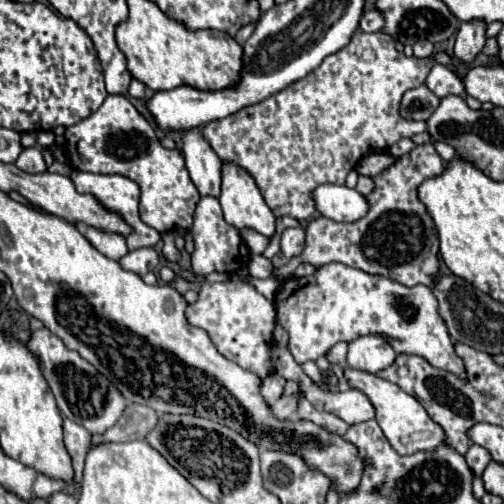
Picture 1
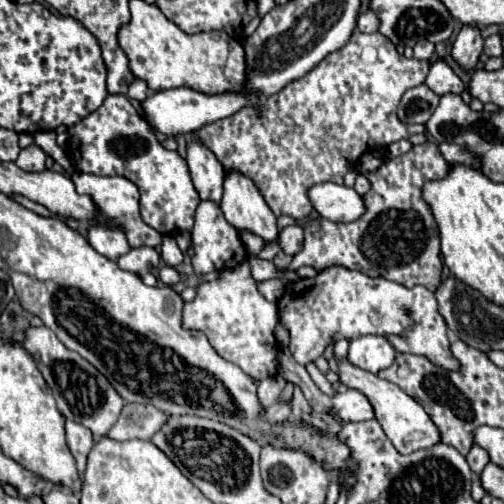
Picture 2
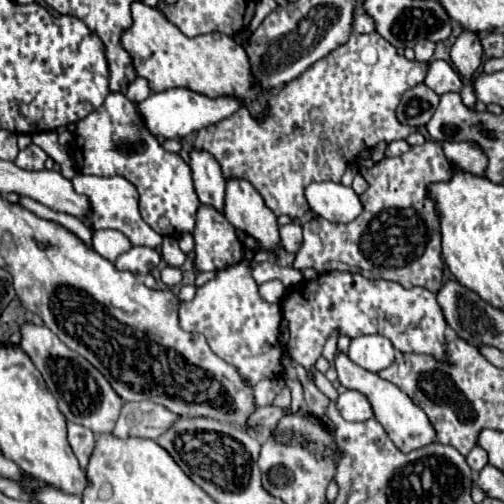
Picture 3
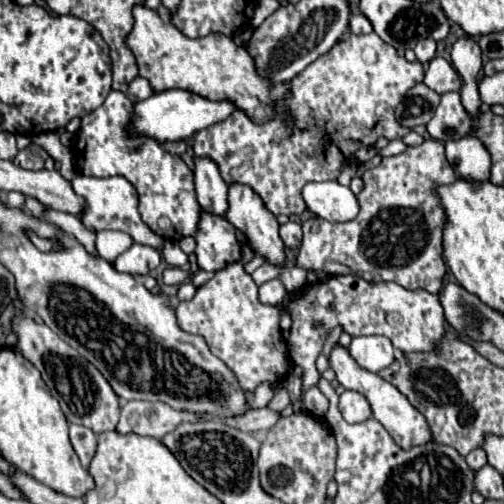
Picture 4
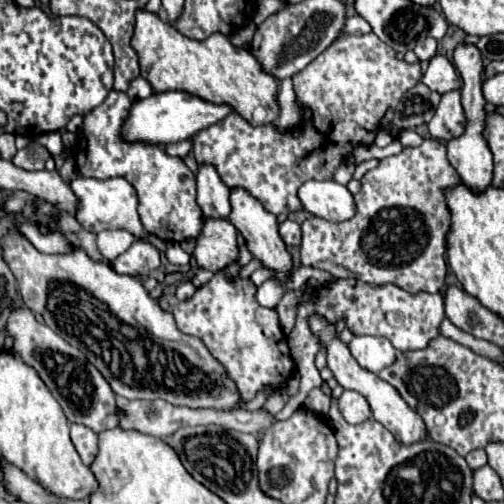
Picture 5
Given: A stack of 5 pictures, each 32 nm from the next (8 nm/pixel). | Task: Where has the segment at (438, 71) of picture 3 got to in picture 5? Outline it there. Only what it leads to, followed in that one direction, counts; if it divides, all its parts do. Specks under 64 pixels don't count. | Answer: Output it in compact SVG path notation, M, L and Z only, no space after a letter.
M434 56L434 58L430 60L430 66L428 66L428 70L424 72L422 82L424 82L430 90L434 90L434 92L438 92L438 94L446 94L446 92L458 90L458 88L462 86L460 74L456 72L454 64L452 64L448 58L444 58L444 56Z

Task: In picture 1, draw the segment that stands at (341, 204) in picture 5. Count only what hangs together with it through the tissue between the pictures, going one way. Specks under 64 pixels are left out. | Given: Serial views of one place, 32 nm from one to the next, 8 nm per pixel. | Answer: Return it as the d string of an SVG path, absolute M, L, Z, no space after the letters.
M324 184L314 190L316 210L336 222L356 222L368 214L368 200L348 186Z

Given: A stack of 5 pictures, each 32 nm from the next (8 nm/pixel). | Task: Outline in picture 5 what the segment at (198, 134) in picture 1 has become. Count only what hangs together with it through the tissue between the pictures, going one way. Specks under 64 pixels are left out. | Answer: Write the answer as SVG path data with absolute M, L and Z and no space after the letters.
M198 164L196 190L198 190L198 206L202 208L204 216L228 218L230 188L220 180L212 164Z

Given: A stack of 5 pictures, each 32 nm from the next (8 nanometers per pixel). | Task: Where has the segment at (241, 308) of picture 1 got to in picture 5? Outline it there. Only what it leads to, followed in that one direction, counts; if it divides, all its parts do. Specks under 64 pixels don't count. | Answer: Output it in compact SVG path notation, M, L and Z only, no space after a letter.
M230 264L216 272L214 278L200 286L190 300L178 302L172 308L172 314L182 332L202 338L212 356L224 364L228 376L236 382L242 400L248 402L260 388L268 388L270 392L280 388L294 372L294 362L278 322L278 312L260 306L256 300L256 286L250 278L240 278L238 272L238 264Z

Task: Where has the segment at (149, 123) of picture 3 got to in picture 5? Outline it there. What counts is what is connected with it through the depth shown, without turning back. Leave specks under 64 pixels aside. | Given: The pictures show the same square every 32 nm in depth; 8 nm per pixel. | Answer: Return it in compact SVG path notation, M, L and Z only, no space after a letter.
M170 90L170 92L160 92L160 94L154 92L150 98L138 100L132 104L130 116L126 118L122 126L122 138L128 142L146 140L150 144L182 142L182 140L192 138L196 132L224 120L230 112L232 108L228 104L212 104L188 92L180 92L180 90Z

